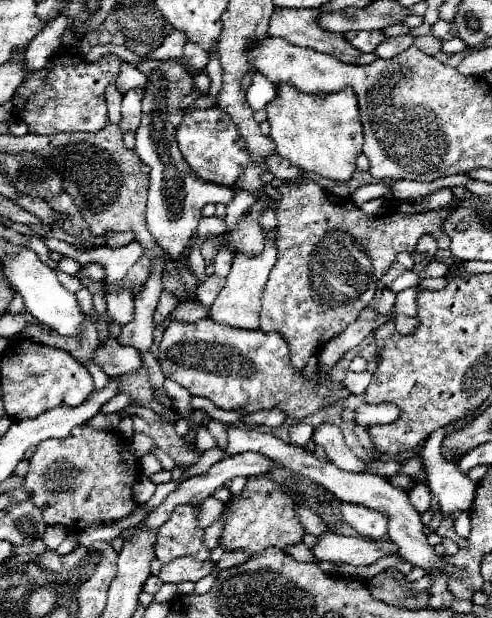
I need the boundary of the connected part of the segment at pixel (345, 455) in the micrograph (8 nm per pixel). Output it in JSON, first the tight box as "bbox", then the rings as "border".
{"bbox":[313,424,365,472],"border":[[[321,424],[319,428],[315,428],[313,440],[315,440],[315,444],[325,448],[325,454],[329,456],[329,460],[333,464],[337,464],[341,470],[345,470],[345,472],[365,472],[365,462],[351,452],[351,448],[345,444],[343,434],[337,426]]]}

